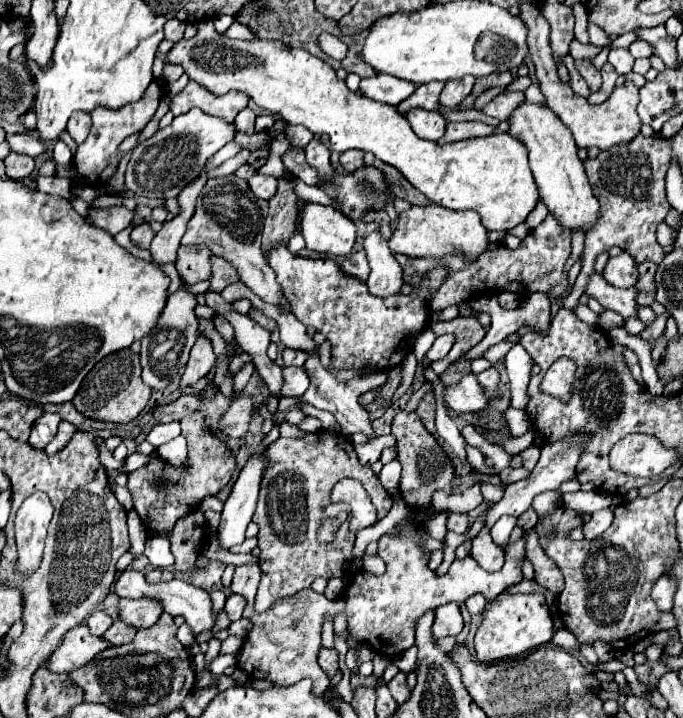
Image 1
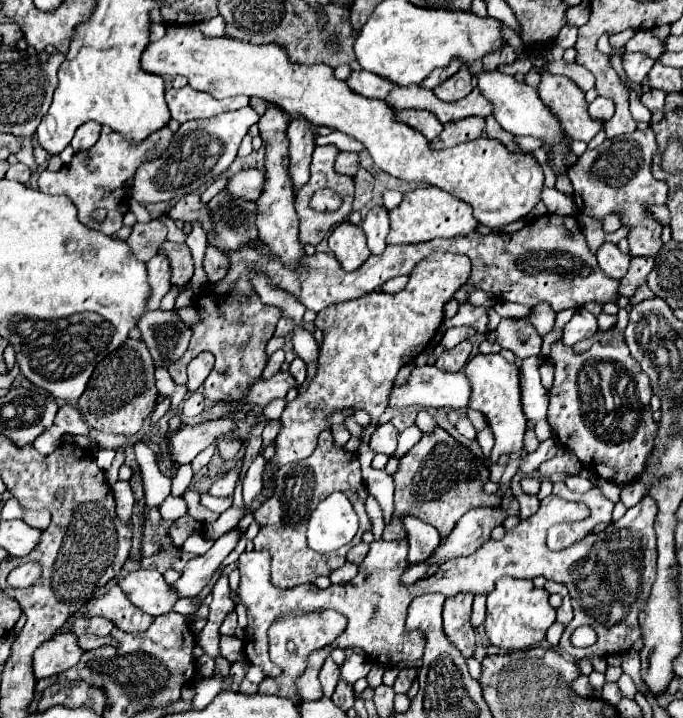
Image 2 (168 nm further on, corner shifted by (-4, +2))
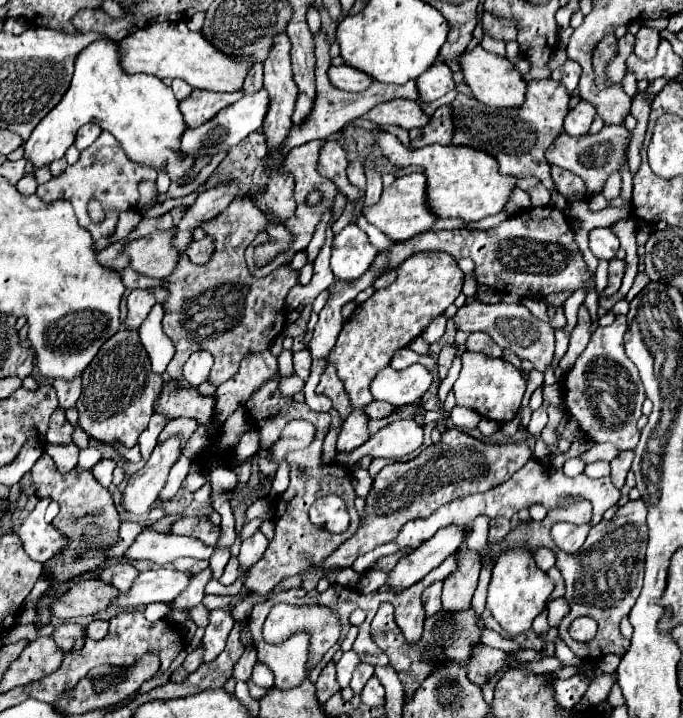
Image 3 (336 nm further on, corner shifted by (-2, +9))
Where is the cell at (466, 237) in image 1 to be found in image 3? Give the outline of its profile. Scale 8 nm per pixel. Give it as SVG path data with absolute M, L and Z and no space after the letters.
M405 174L405 176L395 178L395 182L383 190L377 204L363 208L363 216L367 218L369 224L377 226L389 238L393 238L397 242L409 240L409 238L417 236L419 232L427 232L433 226L433 222L437 220L425 204L425 176L423 174Z

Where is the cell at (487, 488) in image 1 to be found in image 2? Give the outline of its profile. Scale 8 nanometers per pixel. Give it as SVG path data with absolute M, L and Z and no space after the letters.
M499 353L497 355L475 355L465 365L465 373L473 385L469 407L481 411L487 417L487 423L495 435L495 447L491 451L490 463L494 464L501 455L519 453L523 449L523 435L525 435L525 423L527 423L521 411L519 367L509 363Z

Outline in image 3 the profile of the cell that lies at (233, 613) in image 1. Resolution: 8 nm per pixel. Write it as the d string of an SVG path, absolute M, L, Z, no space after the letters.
M211 610L209 626L205 628L205 636L203 636L203 662L213 662L213 658L221 654L233 624L235 620L229 612Z

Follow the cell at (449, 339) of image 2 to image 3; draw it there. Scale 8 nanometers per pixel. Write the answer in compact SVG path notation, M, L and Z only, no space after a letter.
M469 302L455 314L455 326L457 330L463 330L467 334L471 332L485 332L491 336L491 340L505 350L515 352L521 360L529 360L535 364L539 372L545 372L553 360L555 350L555 330L535 318L523 304L483 304L483 302Z

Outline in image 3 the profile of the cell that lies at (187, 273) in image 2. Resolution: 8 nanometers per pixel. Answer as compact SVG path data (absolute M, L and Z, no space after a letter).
M173 230L155 232L131 240L123 246L123 254L129 258L129 266L149 278L165 278L175 270L179 260L177 250L173 250Z

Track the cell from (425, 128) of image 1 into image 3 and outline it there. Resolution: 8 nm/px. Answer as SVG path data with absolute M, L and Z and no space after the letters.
M393 98L389 102L381 102L361 118L371 120L375 124L395 124L405 130L421 128L429 122L429 116L423 114L421 106L415 100L405 100L405 98L399 100Z

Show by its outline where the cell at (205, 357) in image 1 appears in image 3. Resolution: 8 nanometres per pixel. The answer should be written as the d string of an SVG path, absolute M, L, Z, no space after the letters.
M199 350L197 354L191 354L191 358L183 366L183 378L191 386L199 386L209 378L209 370L213 366L213 356L205 350Z

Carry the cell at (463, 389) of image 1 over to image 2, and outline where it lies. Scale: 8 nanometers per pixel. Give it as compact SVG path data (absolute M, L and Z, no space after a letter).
M425 365L425 367L415 367L407 379L405 385L401 387L393 387L391 397L389 397L389 405L403 409L403 407L411 407L411 405L419 405L419 407L449 407L449 409L467 409L469 407L469 395L471 395L471 383L469 377L463 371L457 373L445 373L437 367Z

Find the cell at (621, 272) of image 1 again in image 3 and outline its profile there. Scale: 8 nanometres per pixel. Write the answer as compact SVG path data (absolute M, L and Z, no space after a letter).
M595 228L589 232L589 248L597 258L611 260L619 250L619 238L611 232L611 228Z

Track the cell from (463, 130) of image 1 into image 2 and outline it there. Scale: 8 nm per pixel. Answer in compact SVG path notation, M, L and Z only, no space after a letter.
M465 117L459 121L445 123L443 133L431 141L431 147L433 149L447 149L447 147L455 147L465 141L479 139L483 129L485 129L485 117Z

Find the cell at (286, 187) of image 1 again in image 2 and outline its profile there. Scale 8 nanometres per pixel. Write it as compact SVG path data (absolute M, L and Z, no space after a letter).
M293 117L293 121L287 127L287 139L289 139L289 177L297 193L309 181L309 163L315 149L313 125L309 125L303 117Z

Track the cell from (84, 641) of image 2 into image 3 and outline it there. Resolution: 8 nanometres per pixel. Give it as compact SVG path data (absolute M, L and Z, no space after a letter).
M65 622L65 624L55 626L55 630L53 630L51 638L55 640L55 644L57 644L57 648L59 648L59 650L69 652L69 650L71 650L71 646L73 646L73 642L83 634L83 630L85 630L85 628L83 628L81 624Z

